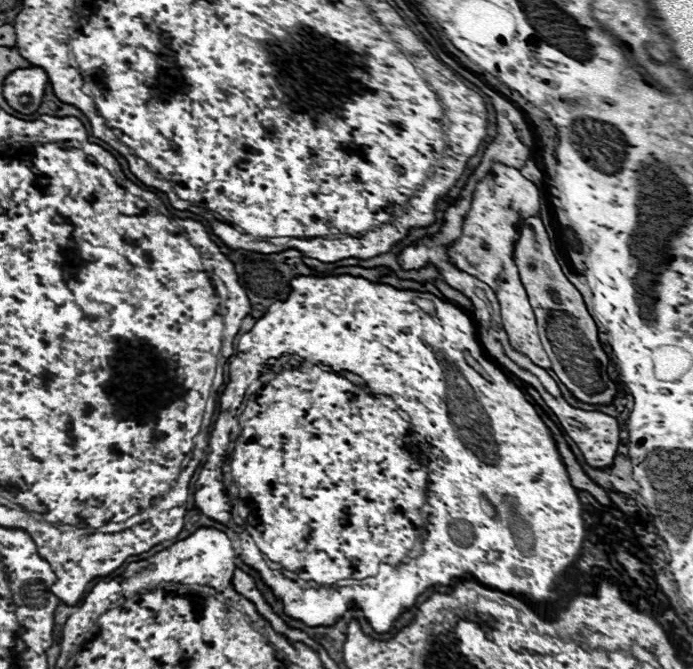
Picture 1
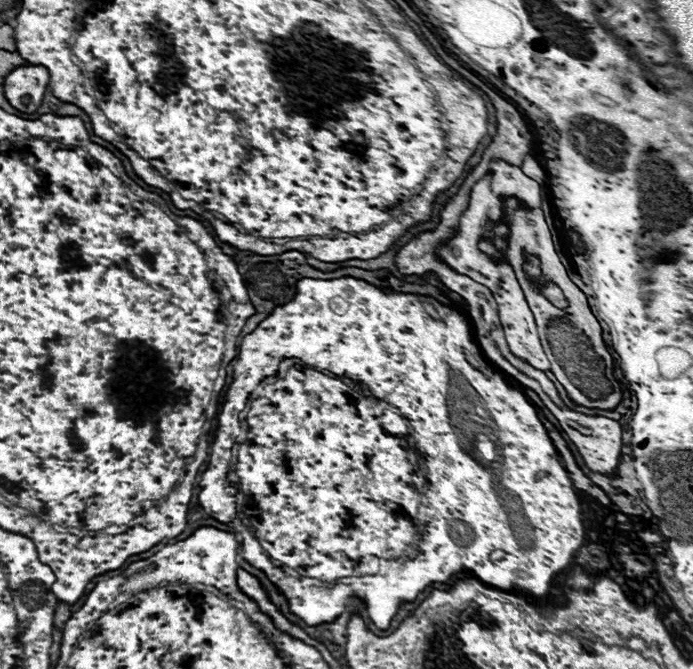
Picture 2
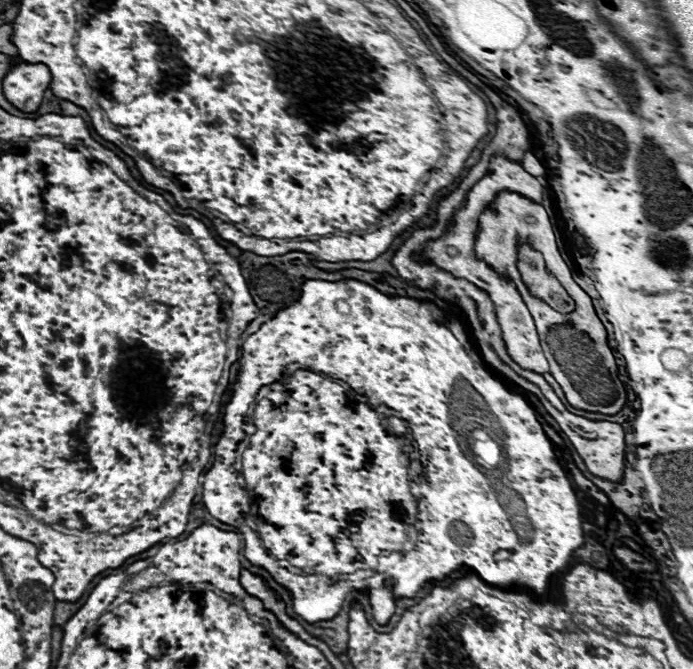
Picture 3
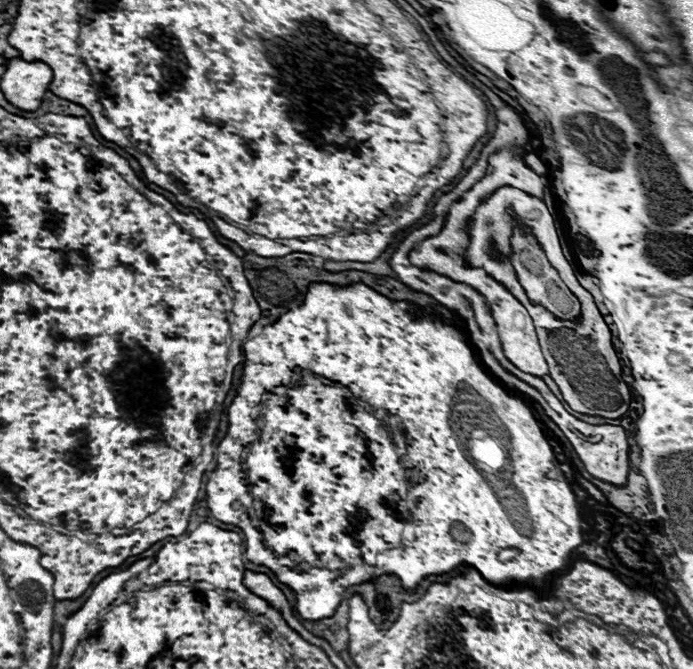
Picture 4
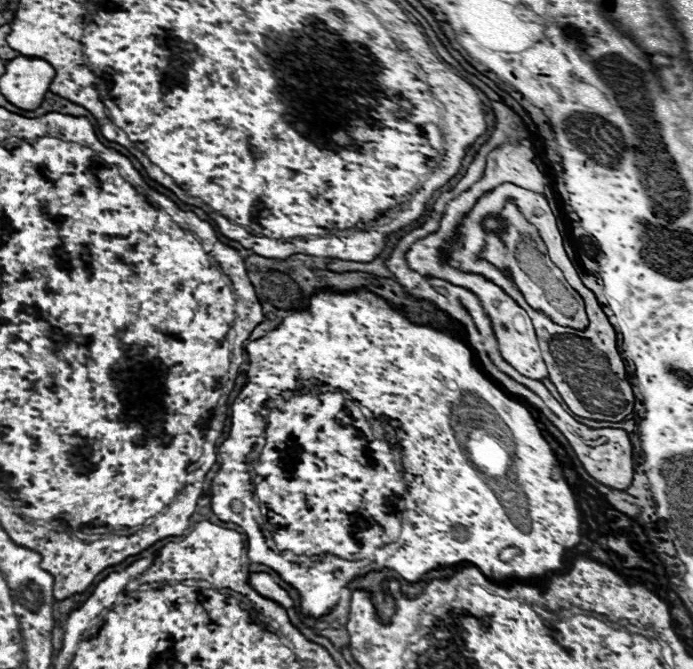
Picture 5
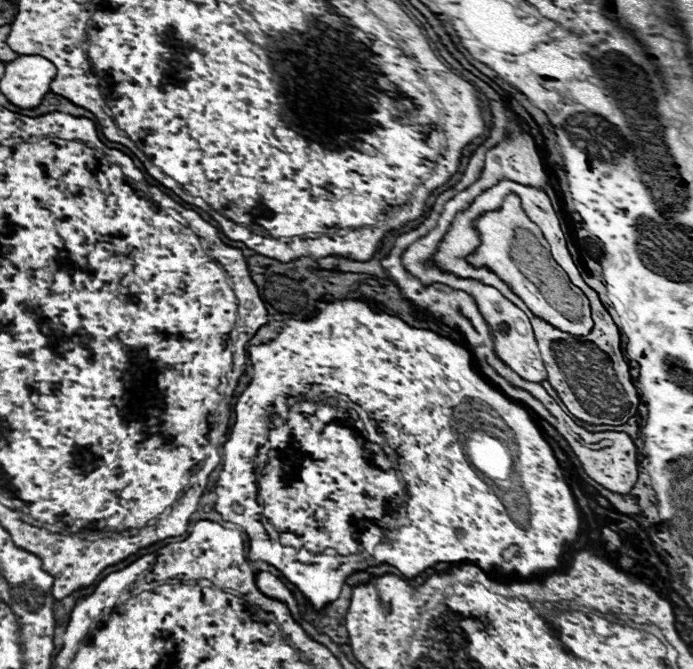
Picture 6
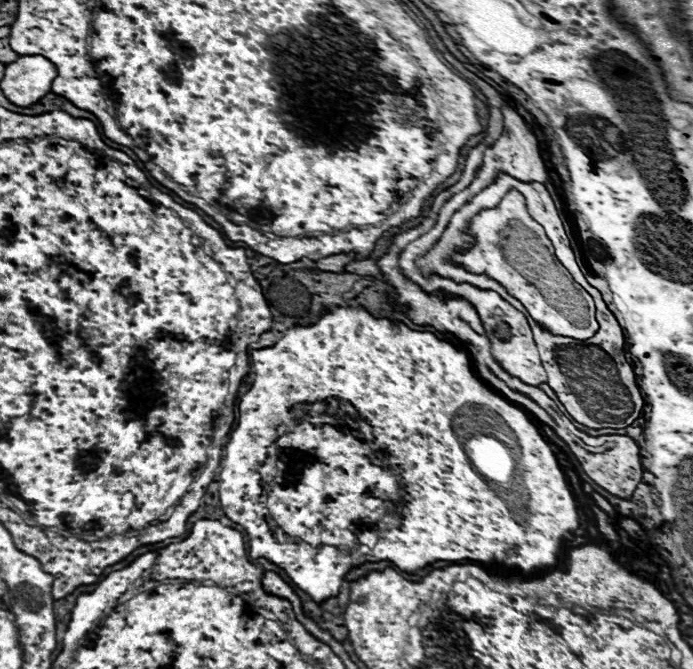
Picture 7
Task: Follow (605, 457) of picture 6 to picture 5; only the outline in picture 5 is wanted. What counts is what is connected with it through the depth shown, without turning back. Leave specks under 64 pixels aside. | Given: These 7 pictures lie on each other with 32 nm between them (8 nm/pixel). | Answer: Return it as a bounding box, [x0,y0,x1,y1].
[564,424,634,490]

